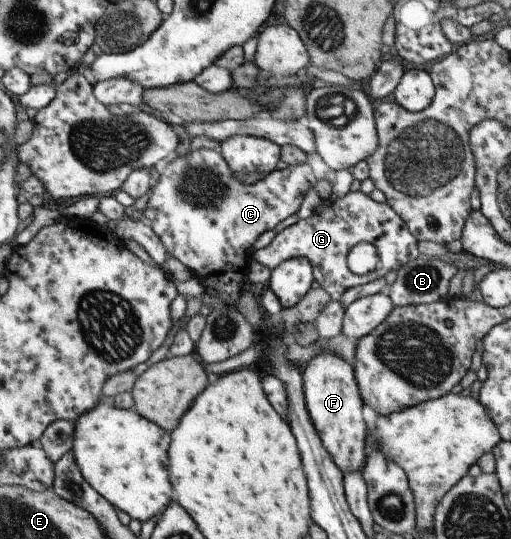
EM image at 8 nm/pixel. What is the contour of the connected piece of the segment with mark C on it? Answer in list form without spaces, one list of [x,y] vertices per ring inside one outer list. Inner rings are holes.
[[[213,149],[187,151],[186,155],[176,157],[167,163],[165,170],[155,186],[151,185],[149,199],[143,212],[143,220],[151,231],[159,237],[163,249],[187,268],[203,288],[213,289],[213,296],[235,308],[241,287],[246,281],[247,265],[252,259],[253,241],[263,232],[272,230],[286,217],[295,214],[309,188],[315,186],[315,177],[307,164],[289,165],[284,169],[275,169],[253,185],[239,183],[232,177],[227,163],[220,153]]]

